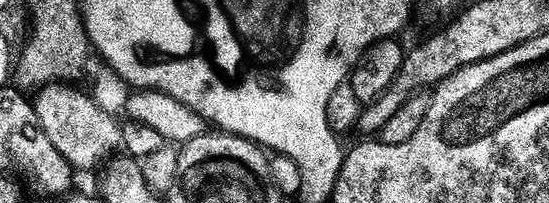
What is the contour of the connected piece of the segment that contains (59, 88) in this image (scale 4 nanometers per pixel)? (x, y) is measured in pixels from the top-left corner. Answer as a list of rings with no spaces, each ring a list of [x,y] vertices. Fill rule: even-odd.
[[[61,83],[42,88],[36,99],[38,124],[69,167],[71,164],[74,168],[98,168],[117,148],[123,147],[123,125],[117,124],[114,121],[117,119],[103,110],[90,94],[77,92],[76,89]]]

